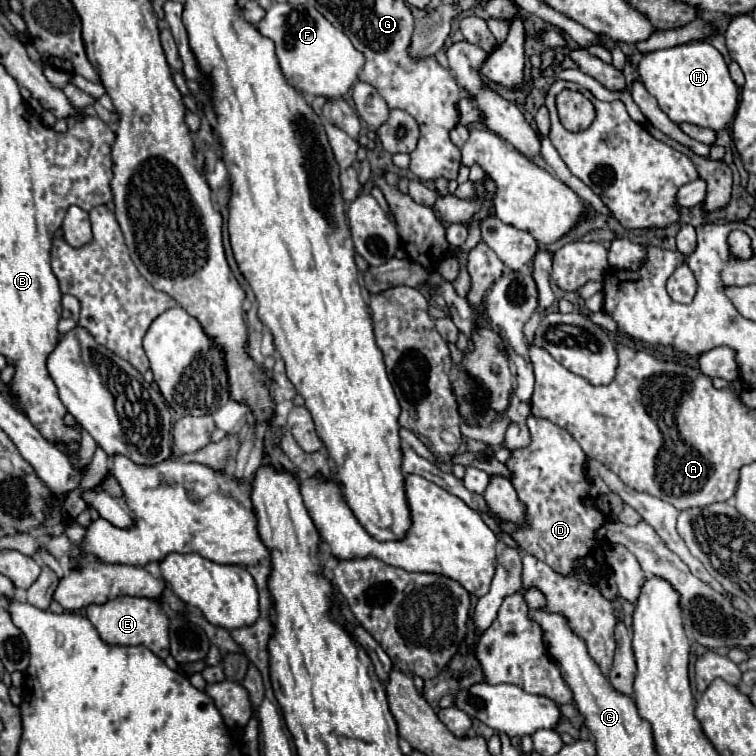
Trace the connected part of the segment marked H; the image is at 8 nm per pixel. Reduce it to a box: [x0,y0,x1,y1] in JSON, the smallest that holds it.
[638,42,740,132]

